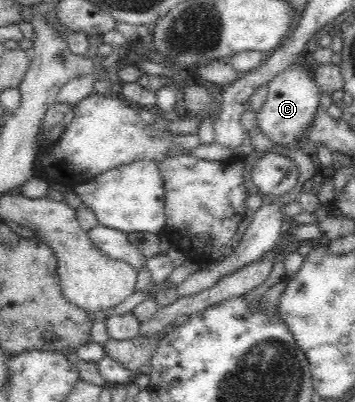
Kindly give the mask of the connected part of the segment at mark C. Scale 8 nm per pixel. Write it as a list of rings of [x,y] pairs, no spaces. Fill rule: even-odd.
[[[295,63],[291,67],[285,68],[285,71],[276,75],[268,83],[268,94],[265,103],[259,111],[256,111],[259,129],[271,141],[292,146],[295,139],[297,141],[303,139],[303,135],[307,131],[307,125],[313,121],[315,113],[319,110],[320,96],[321,90],[319,90],[317,82],[313,80],[311,73],[305,67]]]

